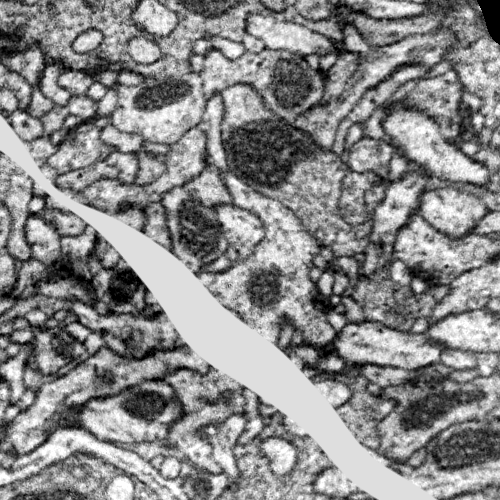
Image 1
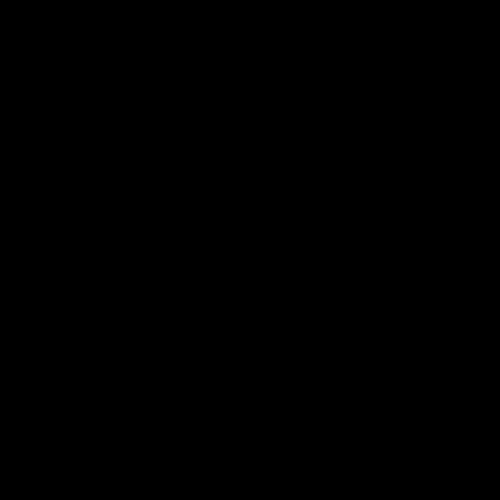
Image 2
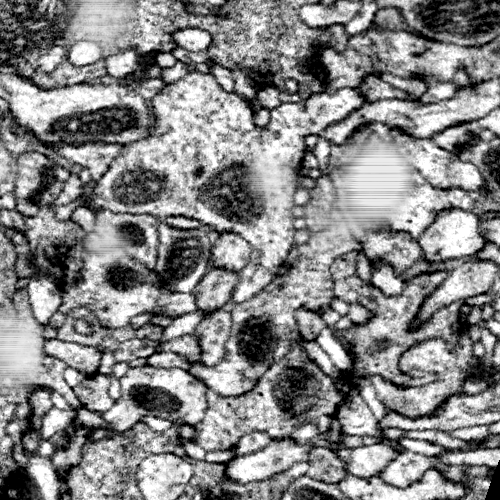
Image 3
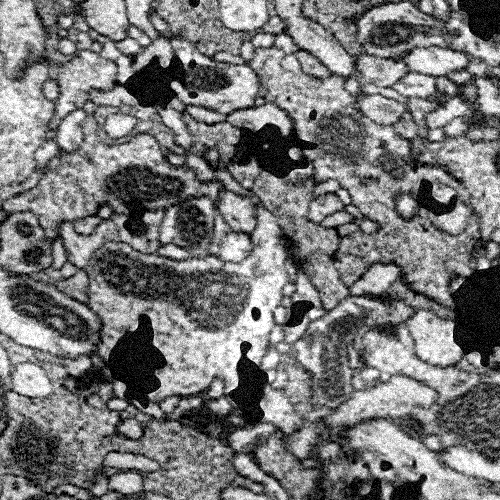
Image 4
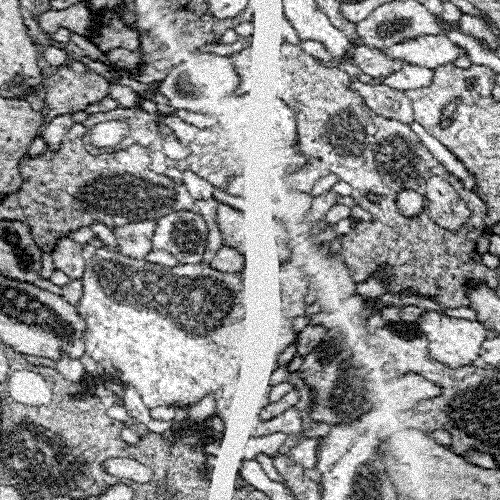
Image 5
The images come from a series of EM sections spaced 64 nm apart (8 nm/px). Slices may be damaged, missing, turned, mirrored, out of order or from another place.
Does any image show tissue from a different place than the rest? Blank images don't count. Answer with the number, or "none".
none

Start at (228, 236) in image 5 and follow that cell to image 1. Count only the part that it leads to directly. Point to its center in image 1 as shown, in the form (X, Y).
(210, 188)

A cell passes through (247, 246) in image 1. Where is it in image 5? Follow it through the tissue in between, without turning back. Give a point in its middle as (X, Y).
(227, 260)

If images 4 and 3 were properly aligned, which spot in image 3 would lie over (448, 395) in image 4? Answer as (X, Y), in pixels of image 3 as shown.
(484, 178)

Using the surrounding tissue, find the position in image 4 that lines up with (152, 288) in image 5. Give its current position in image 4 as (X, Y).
(160, 280)

